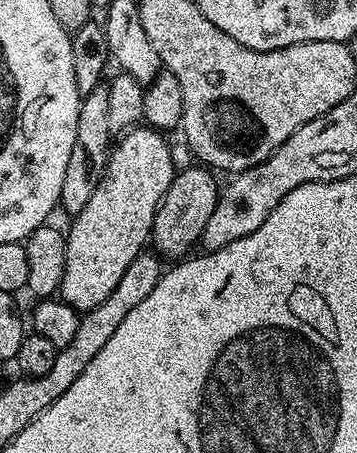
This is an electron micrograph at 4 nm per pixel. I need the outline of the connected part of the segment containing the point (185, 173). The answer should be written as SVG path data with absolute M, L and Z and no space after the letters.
M193 166L186 167L183 171L181 168L175 174L172 185L168 185L168 193L164 193L154 218L153 250L167 260L170 258L170 261L181 260L195 250L193 247L201 240L204 225L208 225L208 217L212 217L212 209L216 209L220 183L213 179L215 176L205 166Z

